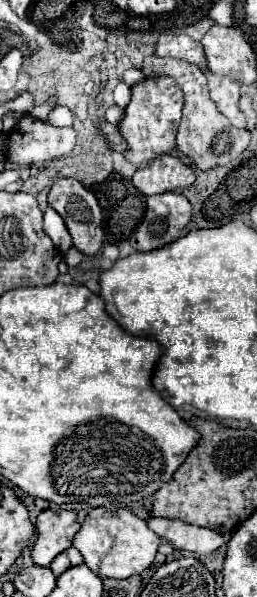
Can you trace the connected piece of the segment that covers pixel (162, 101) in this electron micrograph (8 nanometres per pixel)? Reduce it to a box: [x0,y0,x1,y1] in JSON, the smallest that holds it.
[119,76,183,166]

